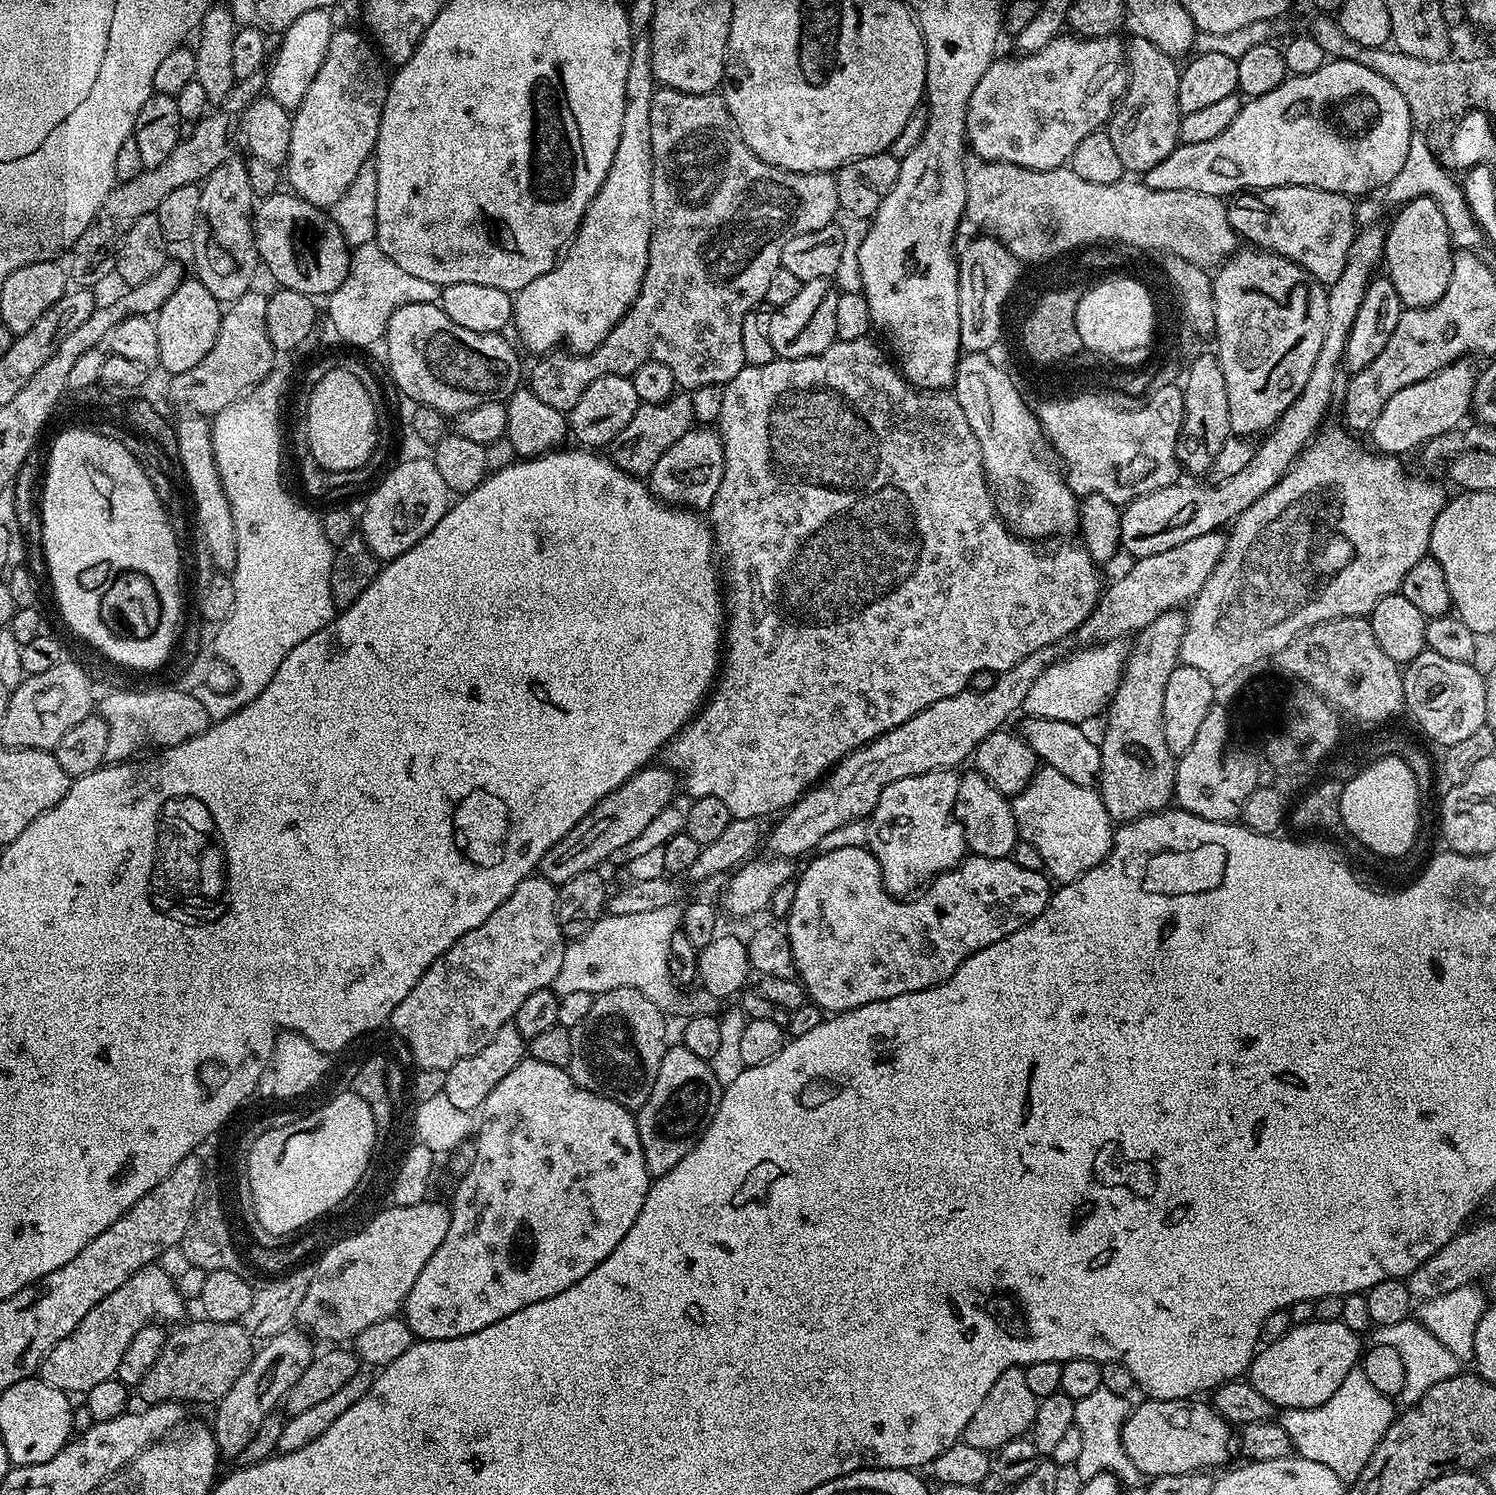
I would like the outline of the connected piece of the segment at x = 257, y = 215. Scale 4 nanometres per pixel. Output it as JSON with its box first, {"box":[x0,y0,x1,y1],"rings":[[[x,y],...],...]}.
{"box":[252,190,353,298],"rings":[[[277,190],[255,205],[252,233],[261,265],[265,269],[268,267],[269,274],[281,288],[298,290],[298,294],[313,298],[324,298],[338,290],[347,277],[353,253],[340,227],[325,209],[314,207],[291,191]]]}

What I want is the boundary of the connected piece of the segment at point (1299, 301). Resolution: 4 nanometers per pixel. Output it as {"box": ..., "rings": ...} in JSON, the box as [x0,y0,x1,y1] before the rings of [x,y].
{"box":[1212,250,1328,438],"rings":[[[1240,250],[1235,256],[1228,257],[1212,276],[1216,327],[1214,355],[1222,366],[1222,378],[1226,382],[1232,435],[1256,438],[1280,421],[1290,402],[1302,394],[1306,378],[1310,378],[1310,369],[1318,358],[1318,350],[1322,350],[1322,338],[1326,338],[1328,288],[1302,266],[1276,252],[1248,251],[1252,252]]]}

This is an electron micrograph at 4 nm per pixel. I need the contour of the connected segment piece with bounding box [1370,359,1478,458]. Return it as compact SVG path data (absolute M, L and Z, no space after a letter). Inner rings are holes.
M1467 359L1456 360L1430 378L1398 390L1398 394L1394 394L1394 398L1390 398L1386 406L1382 406L1382 414L1378 414L1378 418L1372 423L1371 447L1385 456L1400 458L1403 457L1403 452L1423 449L1434 438L1459 429L1465 423L1464 415L1472 412L1472 395L1478 375L1477 369L1472 369L1468 363Z

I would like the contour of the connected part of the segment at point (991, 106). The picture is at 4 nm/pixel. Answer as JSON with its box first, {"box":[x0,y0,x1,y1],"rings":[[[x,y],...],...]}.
{"box":[966,34,1128,170],"rings":[[[1061,34],[1037,52],[1027,54],[1016,54],[1013,60],[993,59],[992,64],[982,74],[978,81],[978,86],[974,86],[974,94],[970,94],[970,102],[966,110],[966,144],[969,149],[976,151],[975,155],[982,160],[992,160],[995,164],[1013,164],[1022,166],[1030,170],[1050,170],[1051,168],[1063,168],[1071,161],[1074,154],[1074,146],[1086,138],[1086,134],[1099,132],[1112,119],[1112,114],[1116,110],[1116,105],[1120,103],[1120,97],[1128,89],[1128,61],[1126,59],[1126,44],[1119,35],[1110,36],[1090,36],[1081,38],[1075,34]]]}

